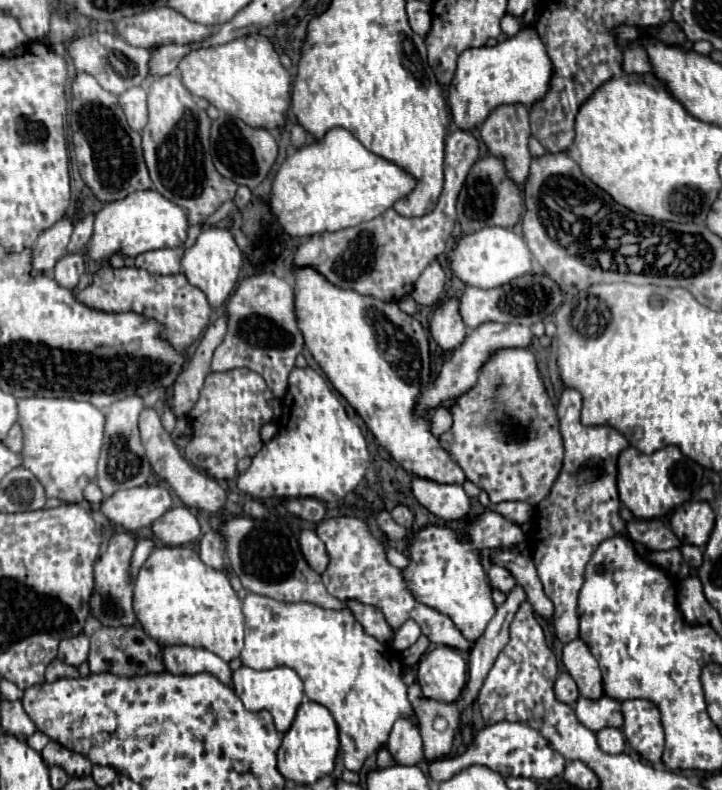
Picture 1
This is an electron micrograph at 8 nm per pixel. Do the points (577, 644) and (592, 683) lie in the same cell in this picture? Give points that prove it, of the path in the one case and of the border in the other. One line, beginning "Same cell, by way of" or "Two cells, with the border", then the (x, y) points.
Same cell, by way of (587, 663)

